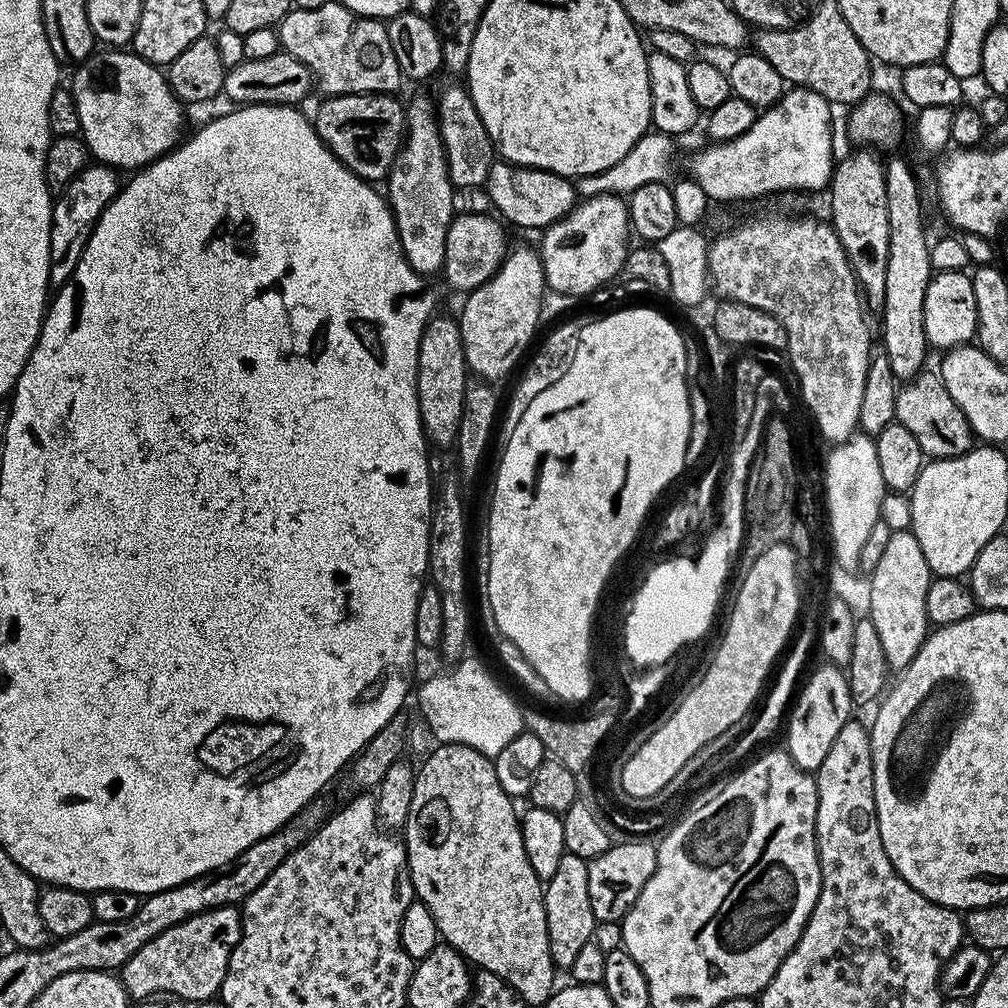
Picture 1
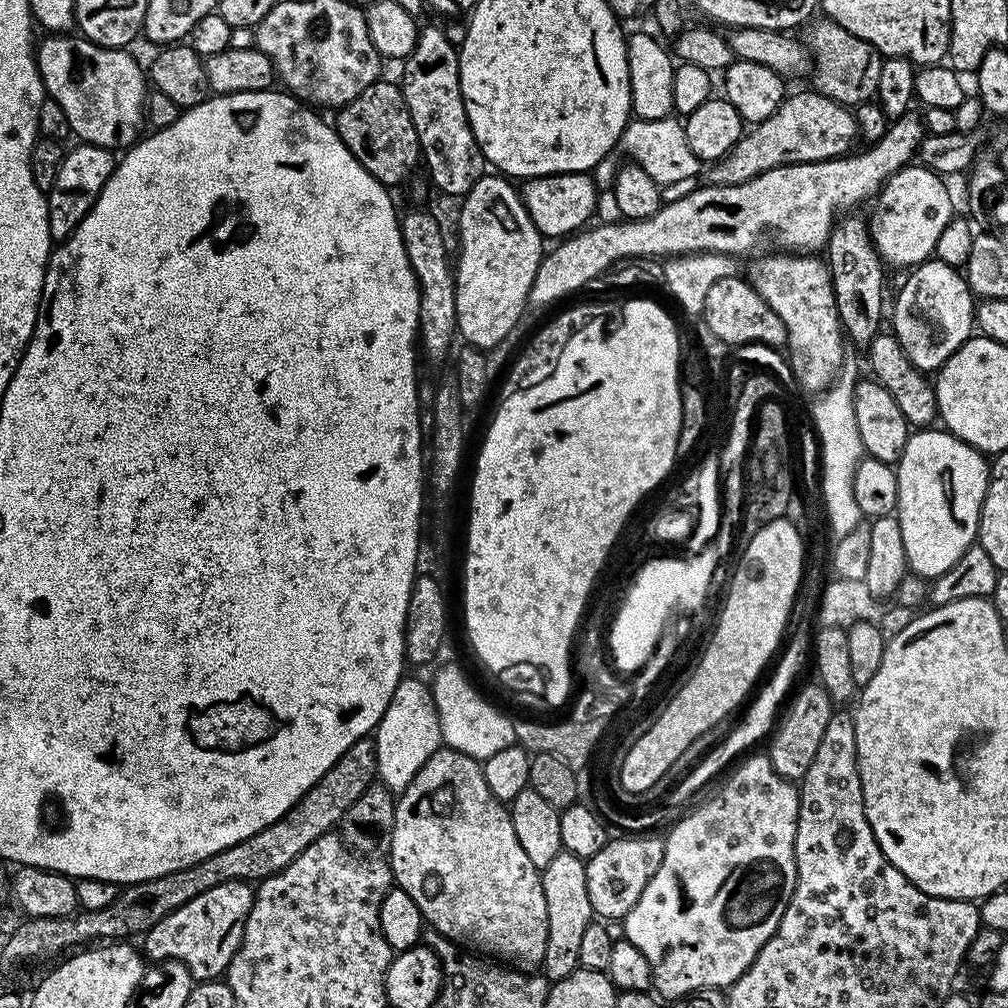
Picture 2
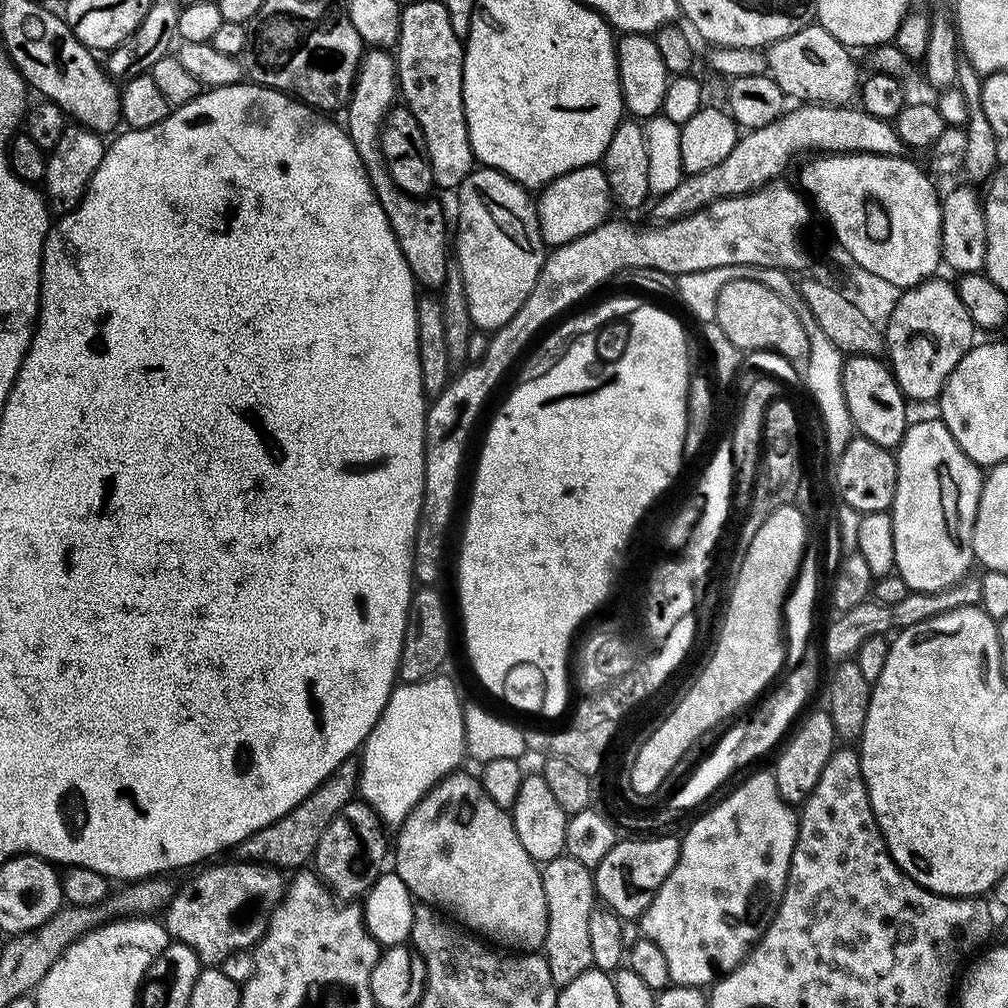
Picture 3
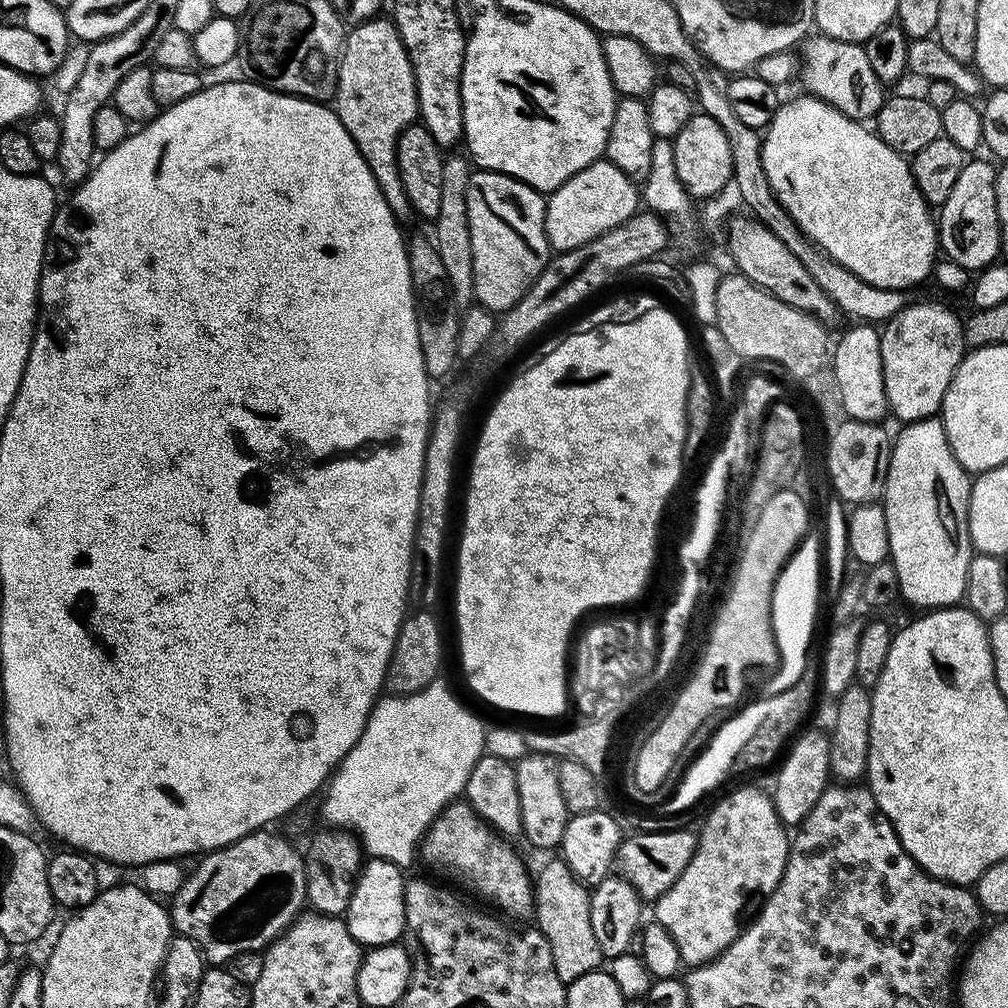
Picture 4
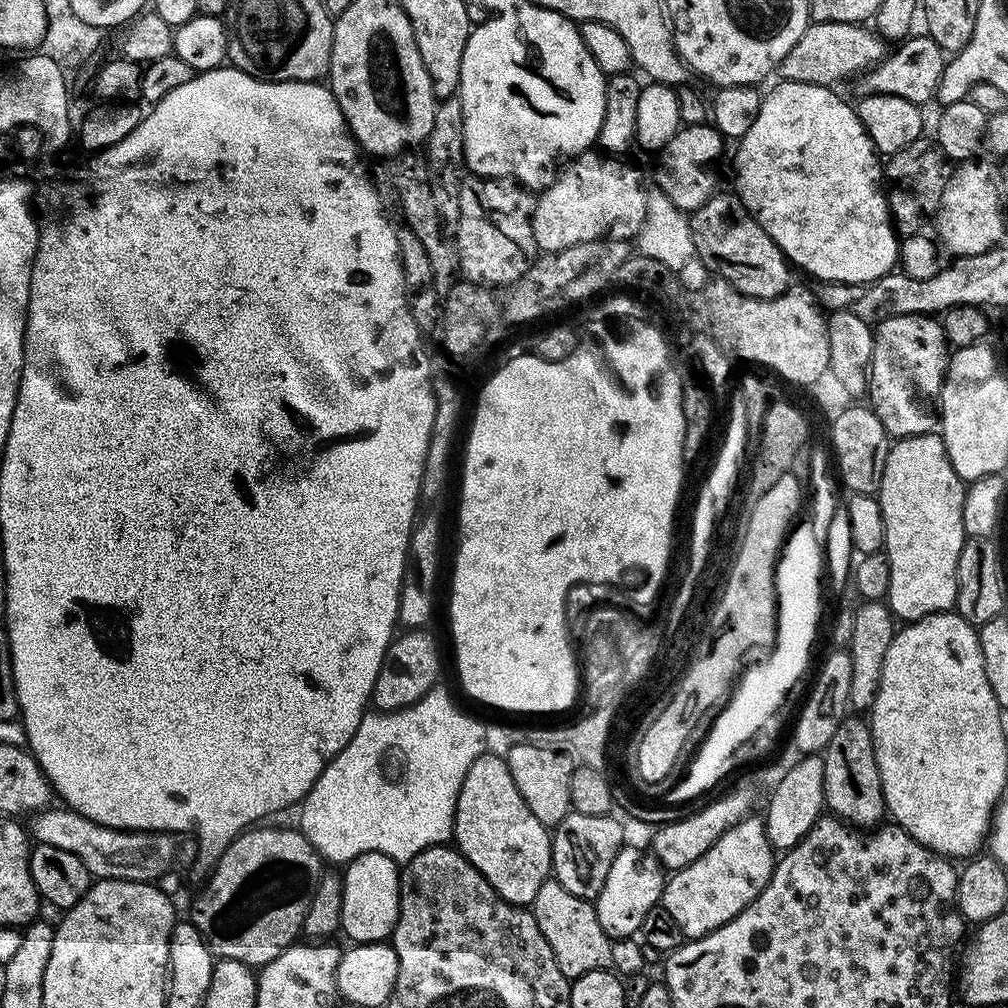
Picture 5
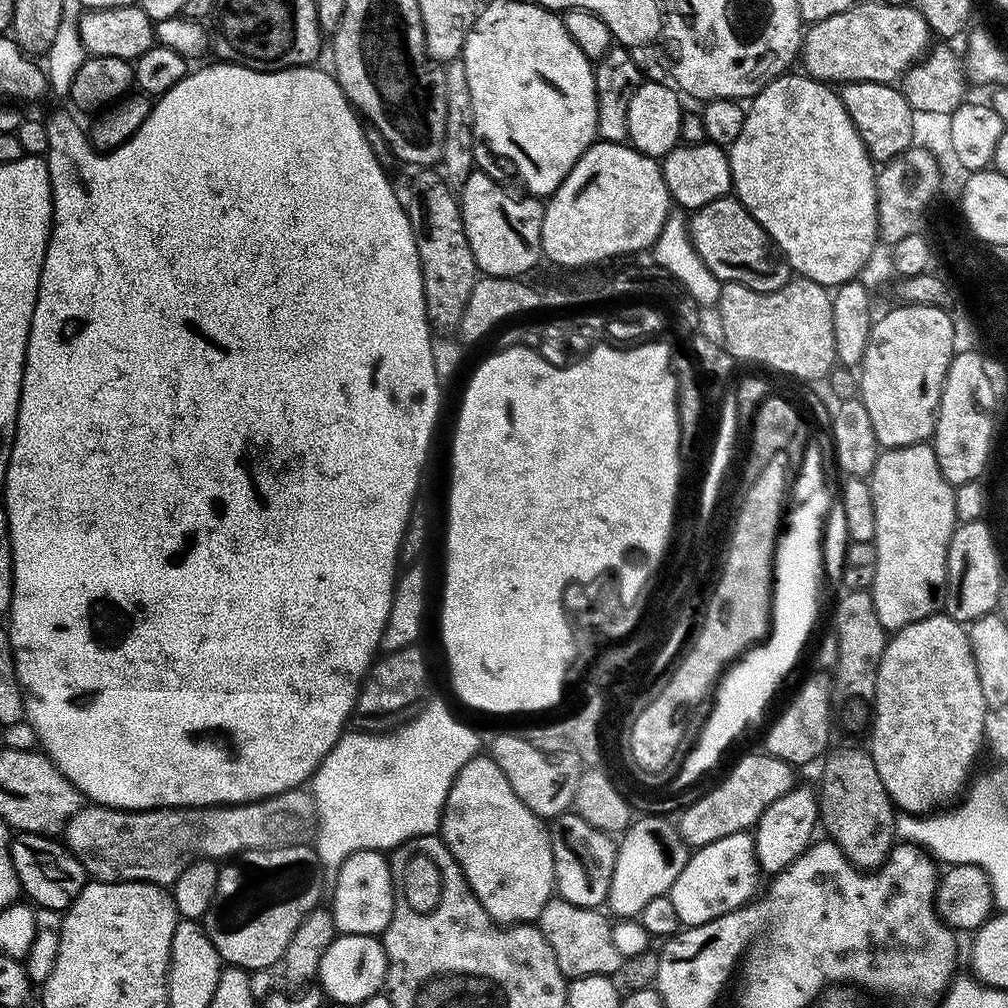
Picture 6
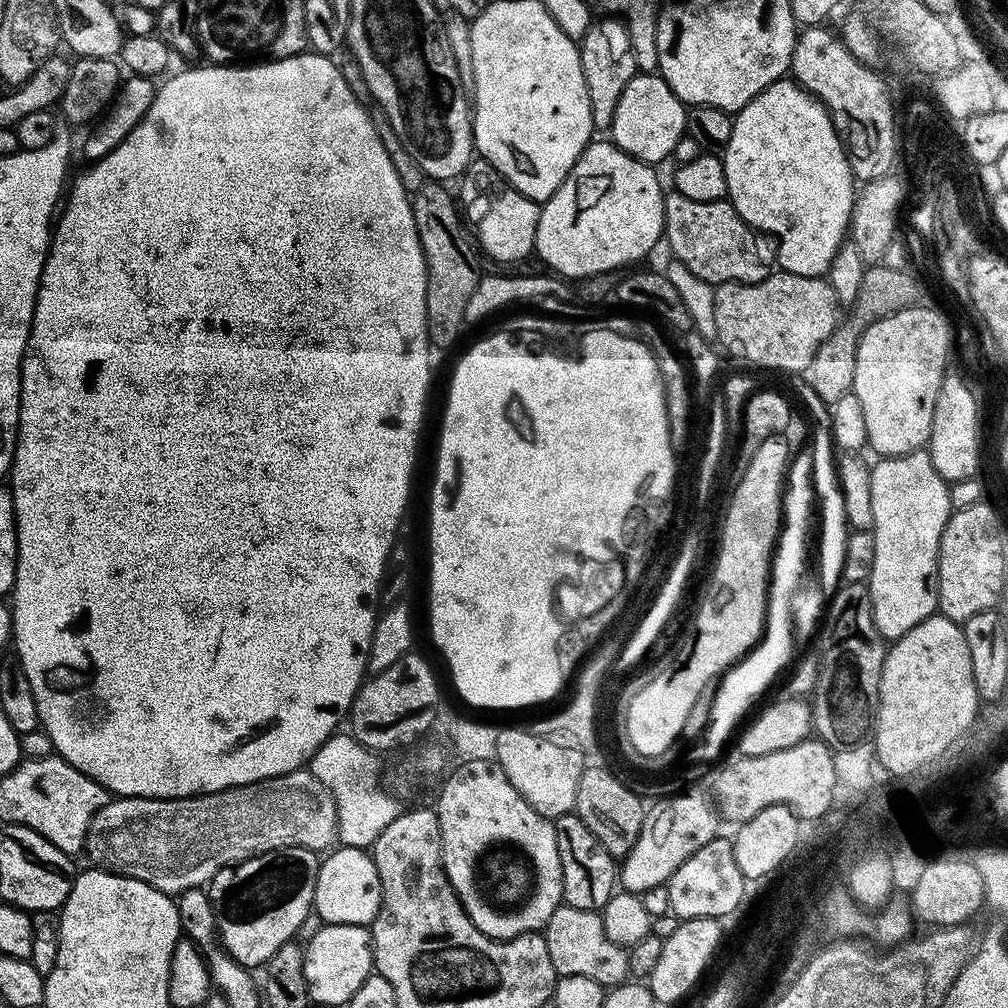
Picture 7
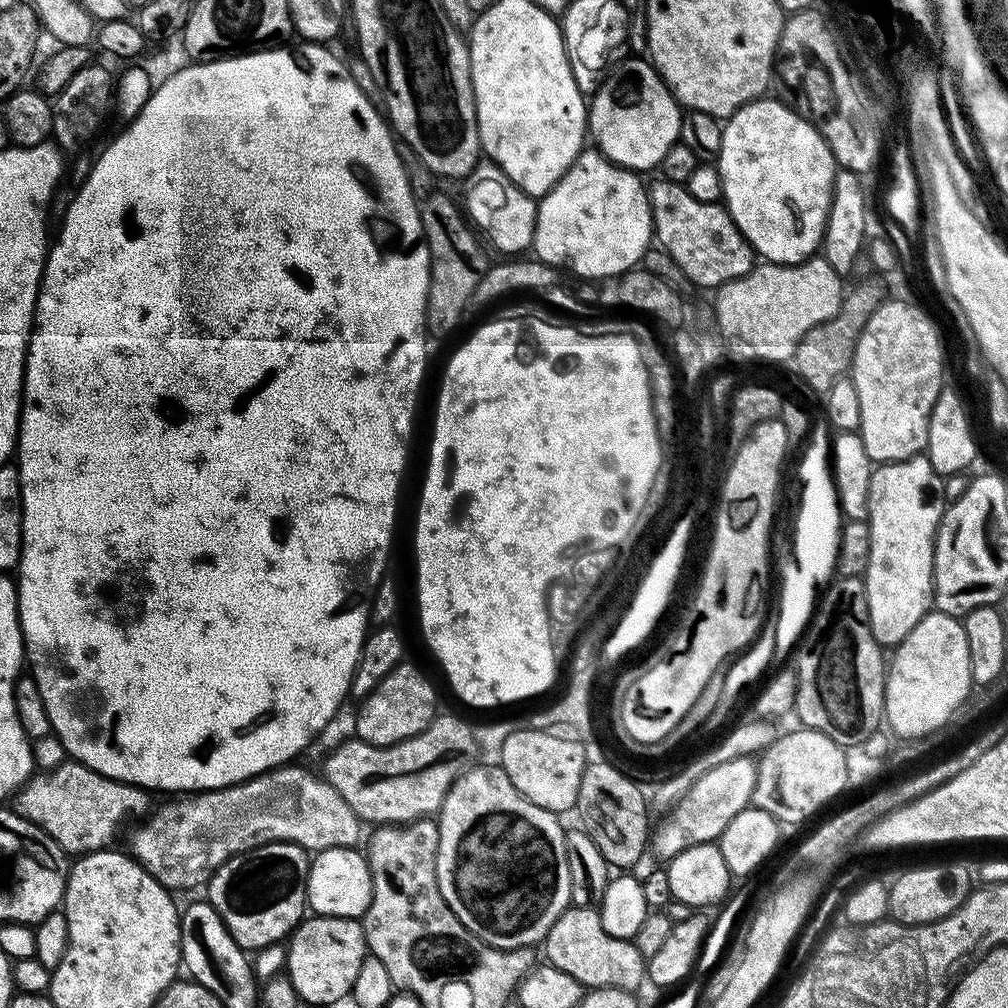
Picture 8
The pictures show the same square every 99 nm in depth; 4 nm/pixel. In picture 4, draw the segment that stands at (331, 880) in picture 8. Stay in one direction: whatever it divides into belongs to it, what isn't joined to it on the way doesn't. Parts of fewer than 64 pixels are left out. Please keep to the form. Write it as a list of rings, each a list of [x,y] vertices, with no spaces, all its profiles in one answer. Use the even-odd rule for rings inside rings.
[[[369,859],[356,878],[354,894],[346,913],[350,934],[361,946],[377,948],[397,943],[404,935],[404,885],[406,876],[393,861]]]

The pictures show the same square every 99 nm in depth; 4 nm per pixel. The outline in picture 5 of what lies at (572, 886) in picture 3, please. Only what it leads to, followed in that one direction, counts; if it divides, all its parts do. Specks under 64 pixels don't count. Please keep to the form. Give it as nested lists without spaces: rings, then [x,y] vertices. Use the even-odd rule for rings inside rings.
[[[549,878],[542,882],[542,886],[538,886],[538,894],[534,894],[530,910],[534,914],[534,922],[538,922],[538,930],[542,930],[542,938],[546,938],[546,942],[550,942],[550,950],[554,950],[554,962],[558,962],[558,970],[562,970],[570,982],[582,974],[612,968],[614,941],[606,934],[606,930],[602,930],[602,922],[598,922],[593,901],[570,894],[566,886],[562,886],[555,878]]]

